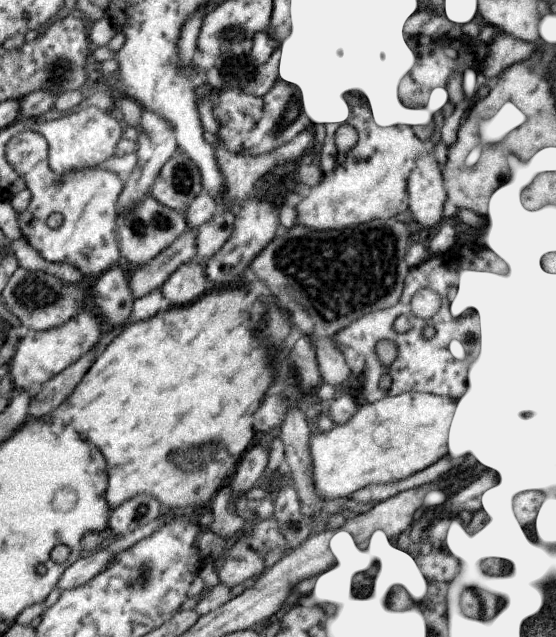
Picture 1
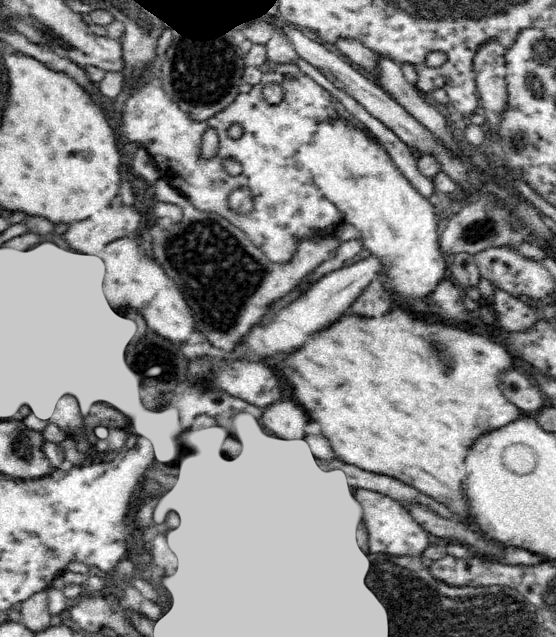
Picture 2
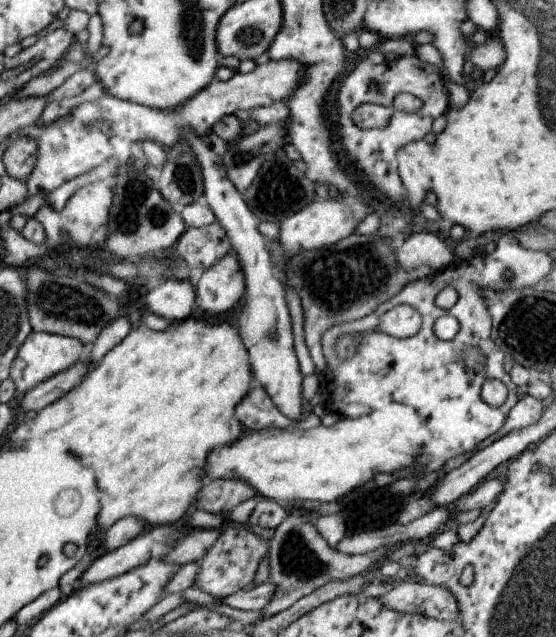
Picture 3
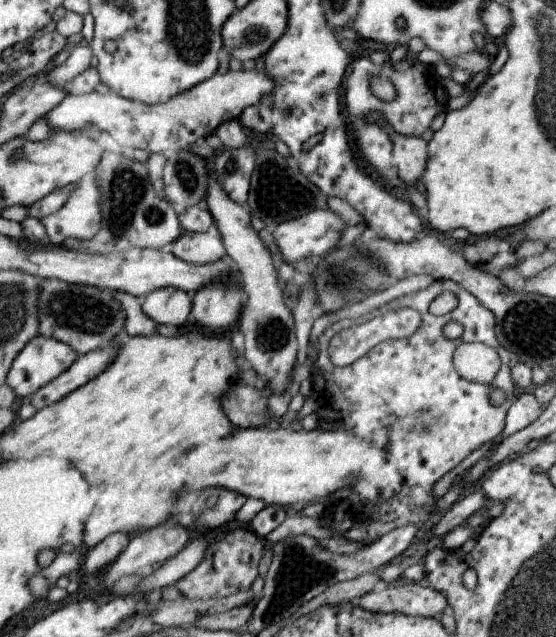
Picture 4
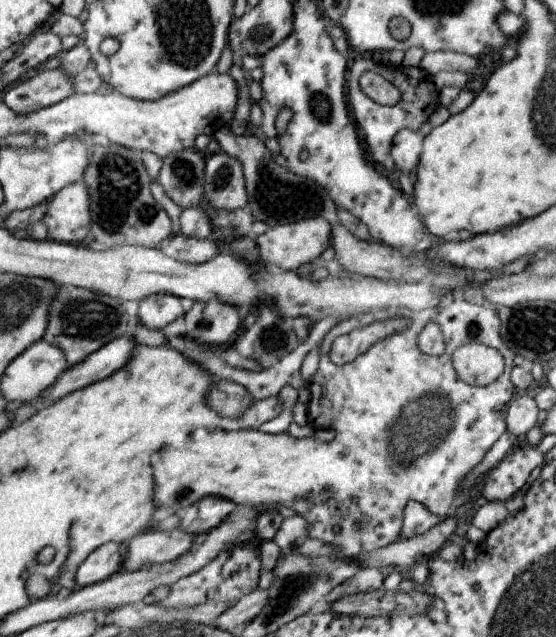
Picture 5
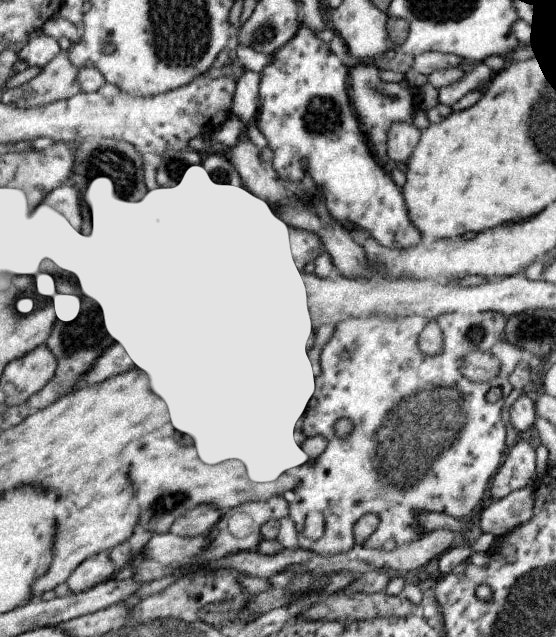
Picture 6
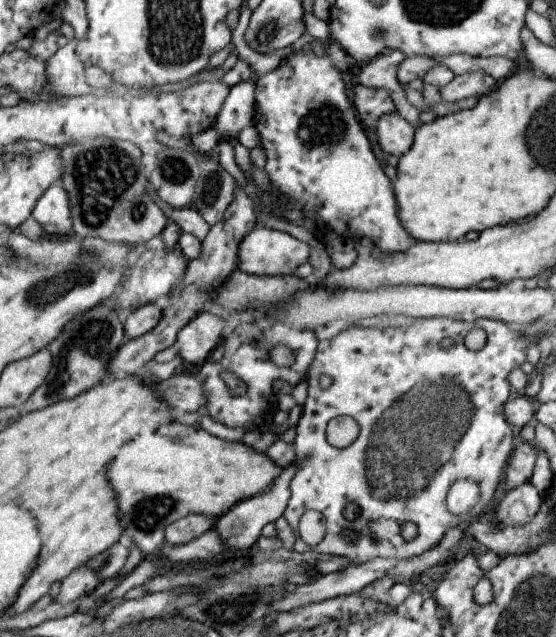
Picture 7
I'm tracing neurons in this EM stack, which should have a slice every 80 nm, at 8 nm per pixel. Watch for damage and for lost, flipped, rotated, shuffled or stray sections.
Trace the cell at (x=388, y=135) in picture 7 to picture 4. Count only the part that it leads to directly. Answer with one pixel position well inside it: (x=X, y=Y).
(x=411, y=152)

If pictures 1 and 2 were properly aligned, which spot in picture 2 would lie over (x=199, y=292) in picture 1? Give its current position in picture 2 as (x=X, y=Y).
(x=279, y=402)

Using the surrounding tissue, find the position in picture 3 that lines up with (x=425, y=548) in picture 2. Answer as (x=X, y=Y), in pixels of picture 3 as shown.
(x=13, y=381)

